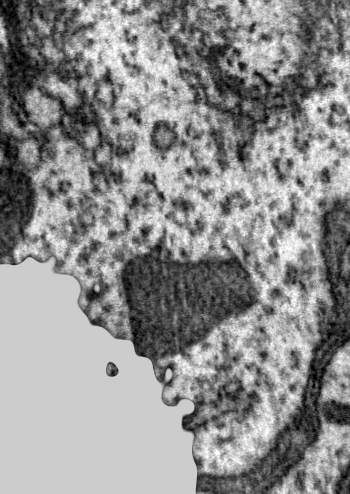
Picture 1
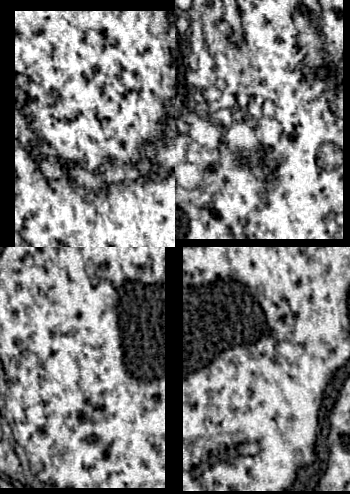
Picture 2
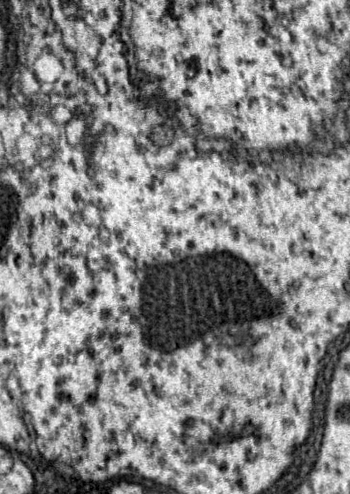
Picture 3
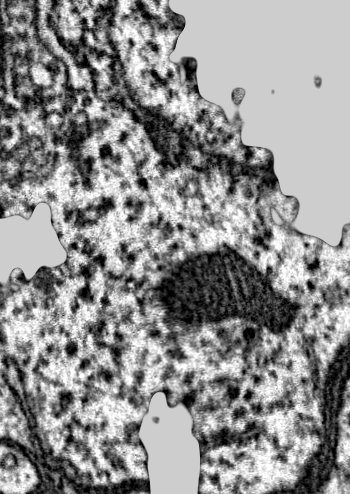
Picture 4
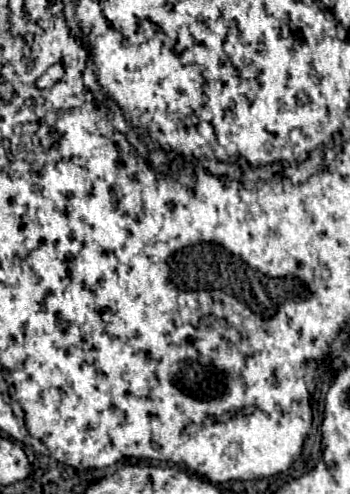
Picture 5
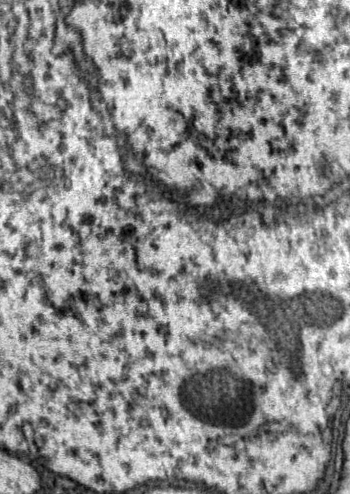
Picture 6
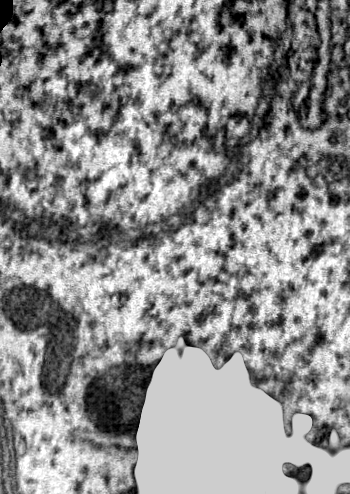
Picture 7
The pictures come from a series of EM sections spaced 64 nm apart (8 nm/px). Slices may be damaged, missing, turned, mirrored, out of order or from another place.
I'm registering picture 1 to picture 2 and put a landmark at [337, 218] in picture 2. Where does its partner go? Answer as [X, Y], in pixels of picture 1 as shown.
[173, 202]

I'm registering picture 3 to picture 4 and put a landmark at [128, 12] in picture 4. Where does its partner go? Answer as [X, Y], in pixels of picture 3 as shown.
[133, 12]

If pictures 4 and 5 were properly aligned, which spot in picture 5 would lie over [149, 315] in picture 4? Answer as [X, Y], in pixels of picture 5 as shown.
[139, 298]

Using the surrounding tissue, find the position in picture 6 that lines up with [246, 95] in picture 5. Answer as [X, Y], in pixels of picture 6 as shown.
[263, 116]

